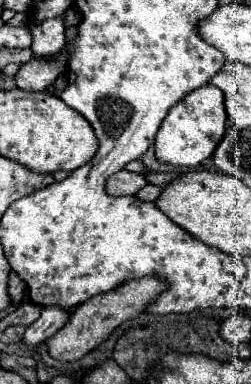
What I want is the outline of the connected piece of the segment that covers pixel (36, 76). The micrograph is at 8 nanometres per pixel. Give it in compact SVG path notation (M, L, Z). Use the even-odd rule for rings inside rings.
M68 51L60 55L60 61L54 59L46 63L42 59L32 59L20 67L16 75L16 85L22 89L32 89L32 91L48 91L56 75L60 75L66 65L68 65Z

